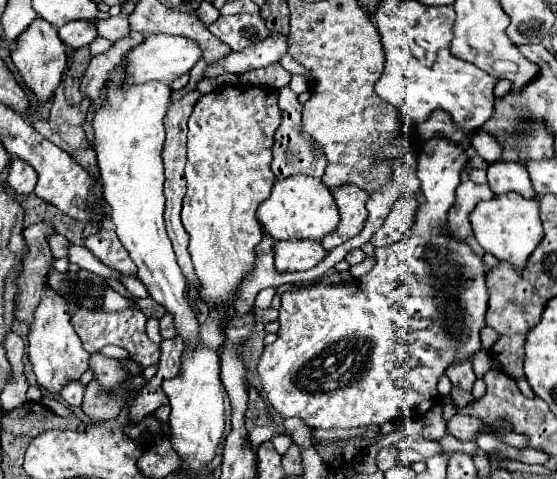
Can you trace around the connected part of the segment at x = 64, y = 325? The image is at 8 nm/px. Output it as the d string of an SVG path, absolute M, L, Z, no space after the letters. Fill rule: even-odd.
M45 288L45 296L41 298L33 322L29 326L27 342L29 342L27 344L29 362L33 364L37 384L49 394L59 394L67 382L79 380L79 376L87 370L89 354L87 350L83 350L81 340L71 326L71 312L67 300L61 298L55 290Z

